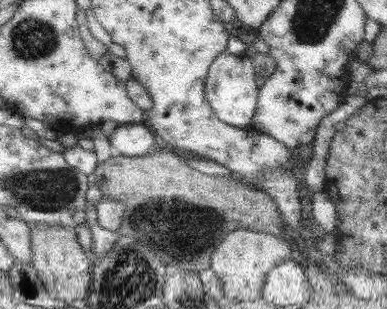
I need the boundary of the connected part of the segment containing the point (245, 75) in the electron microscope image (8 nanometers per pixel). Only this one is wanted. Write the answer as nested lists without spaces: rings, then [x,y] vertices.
[[[225,50],[217,56],[211,66],[206,79],[206,98],[215,110],[215,115],[229,125],[246,128],[254,120],[258,108],[258,97],[260,94],[253,54],[244,52],[242,54],[231,54]]]

